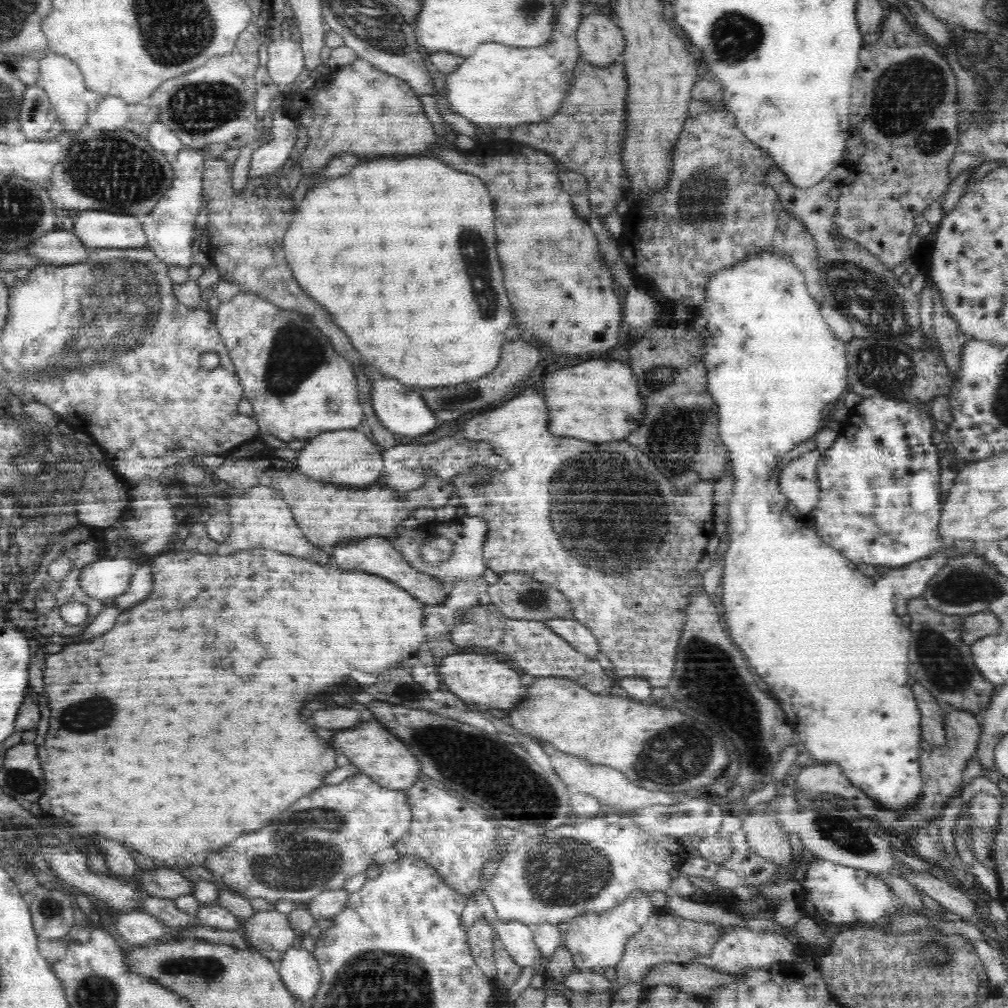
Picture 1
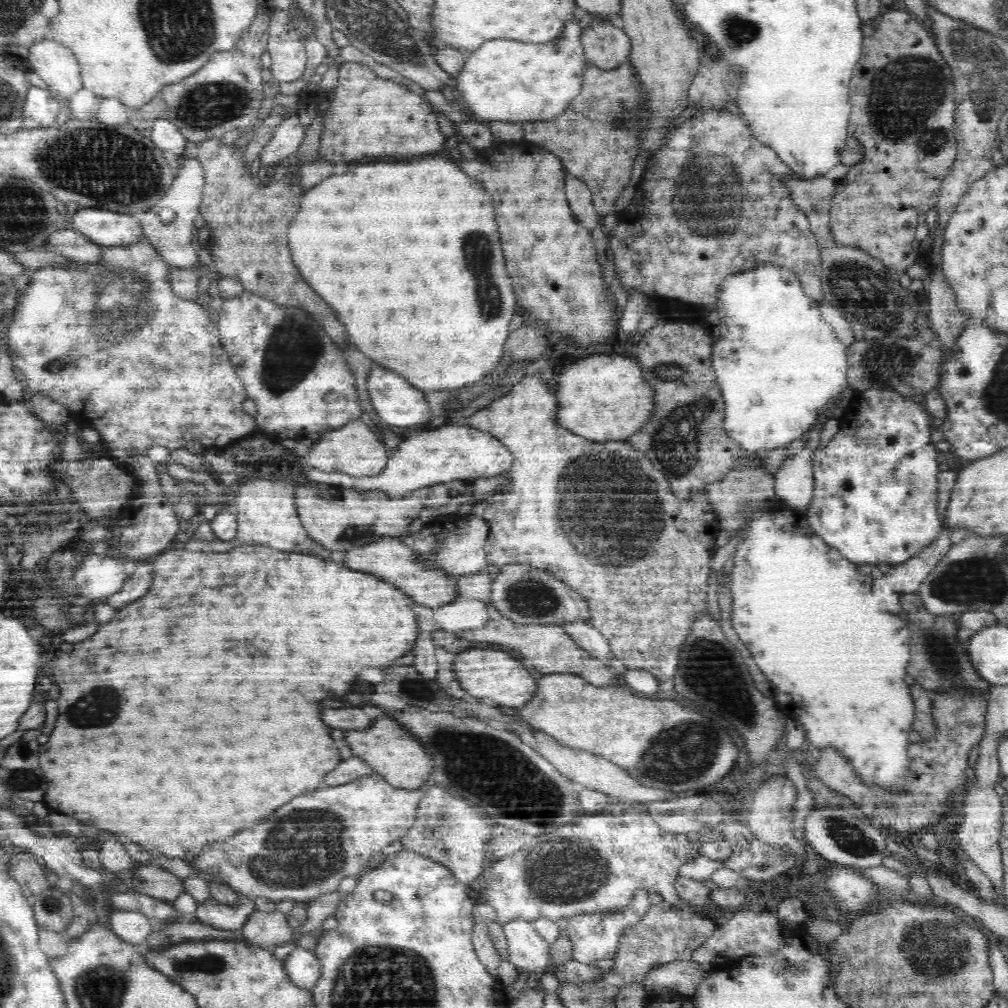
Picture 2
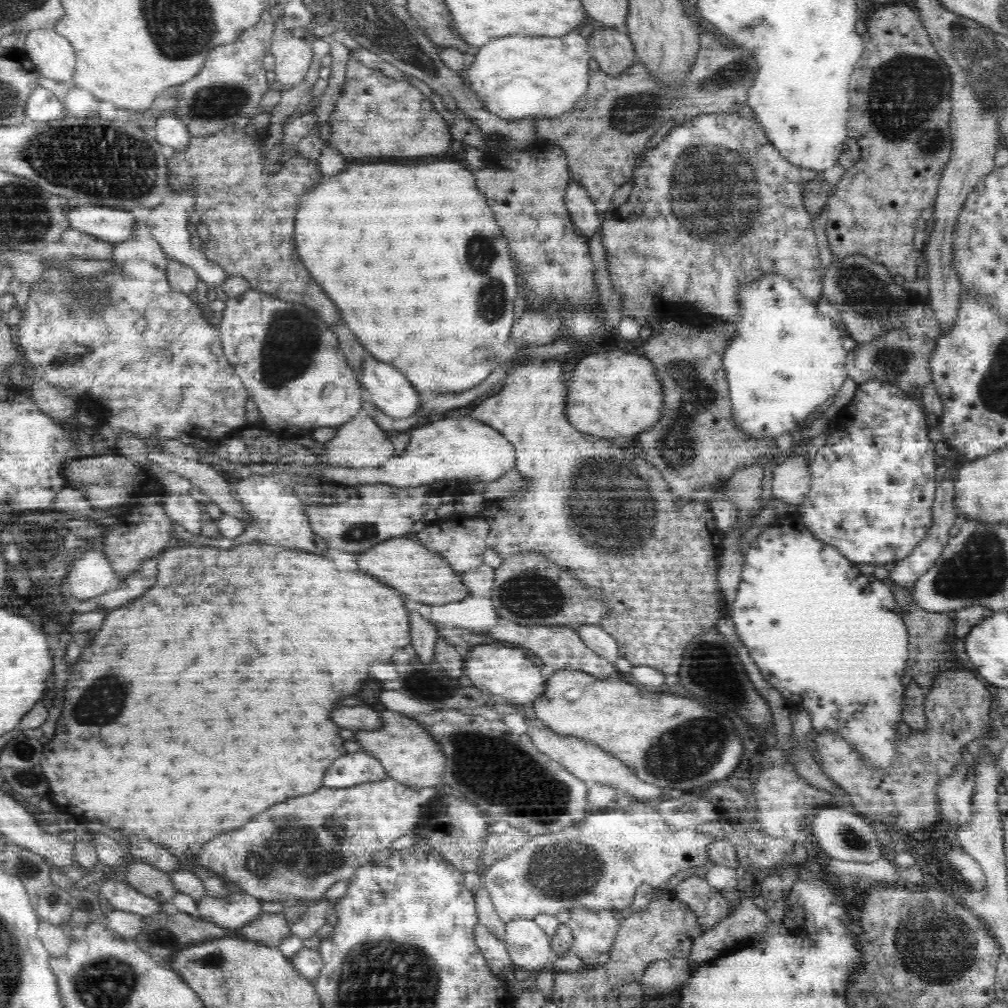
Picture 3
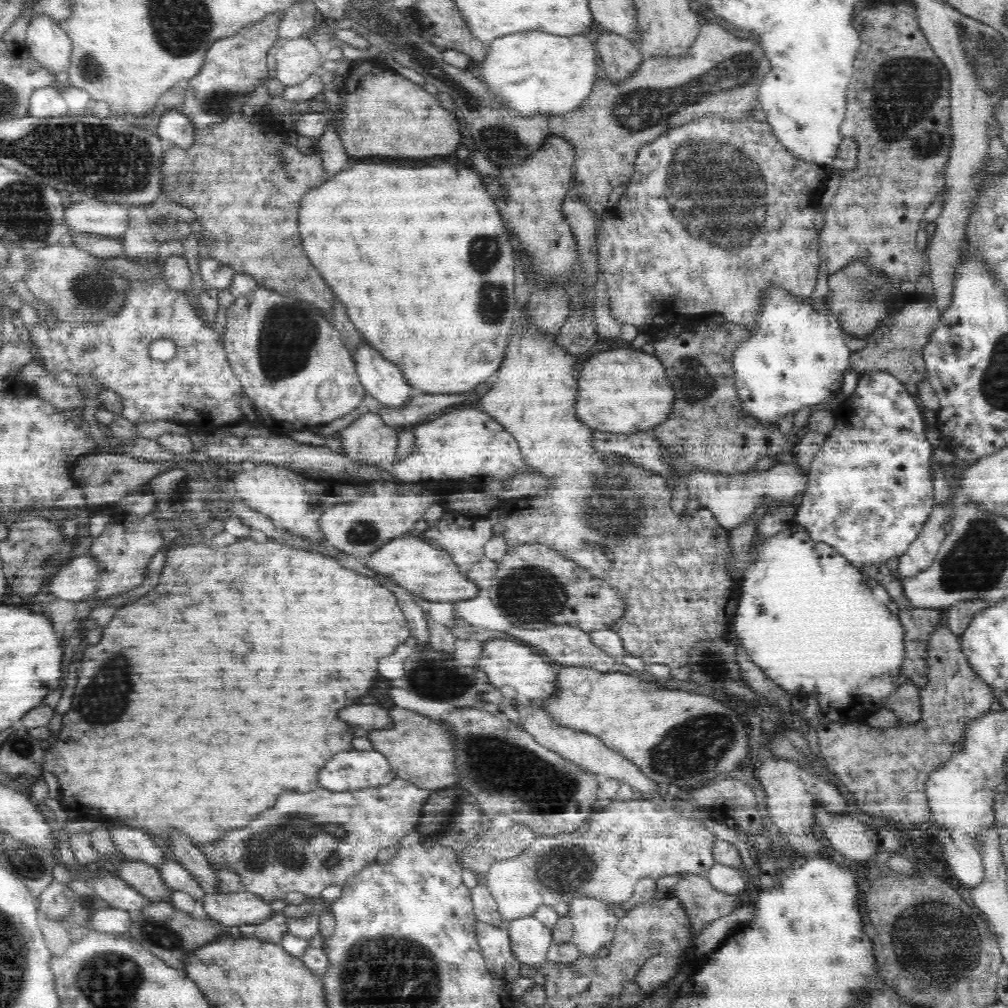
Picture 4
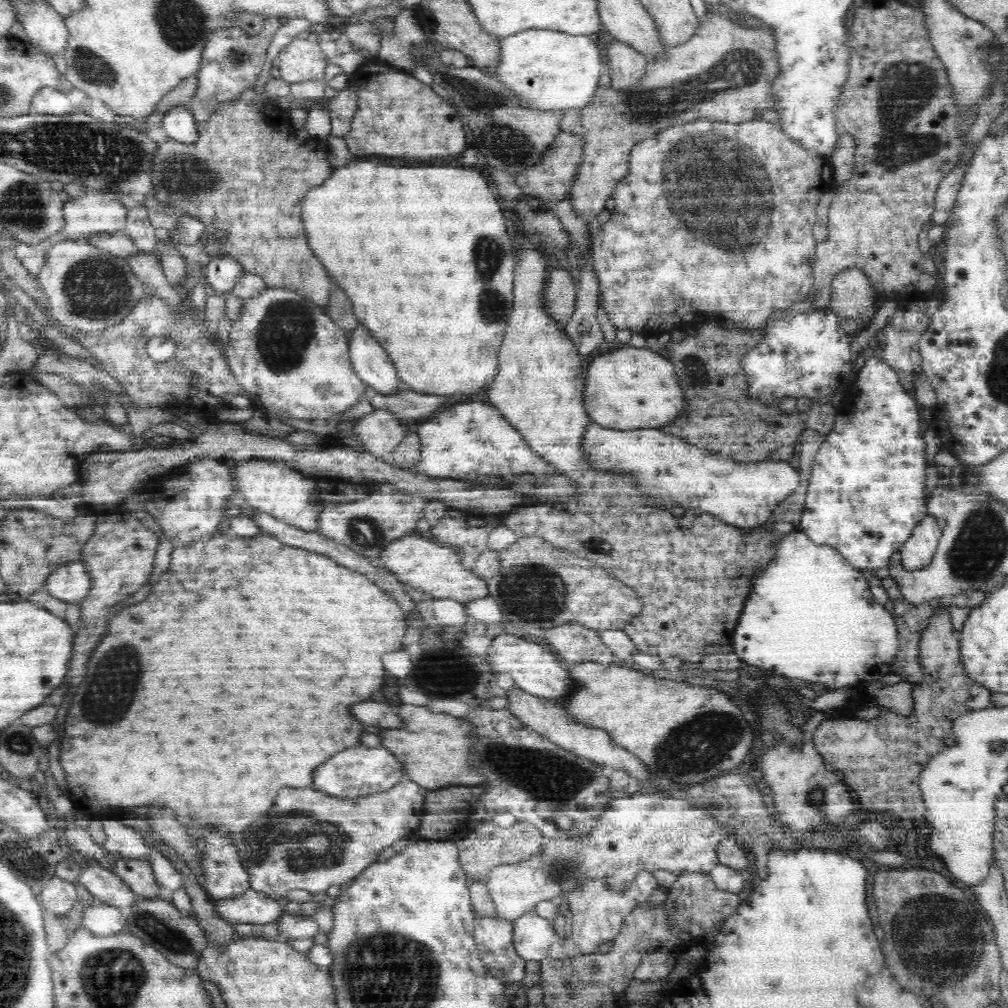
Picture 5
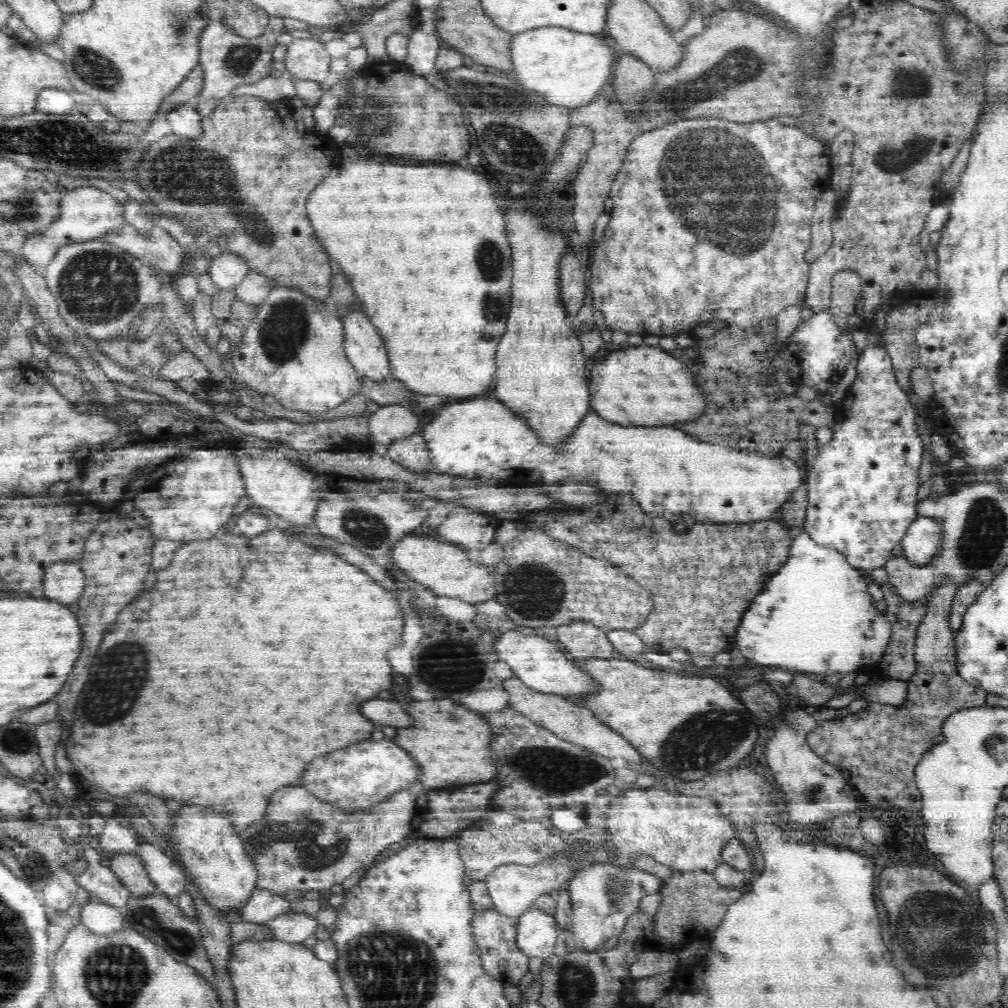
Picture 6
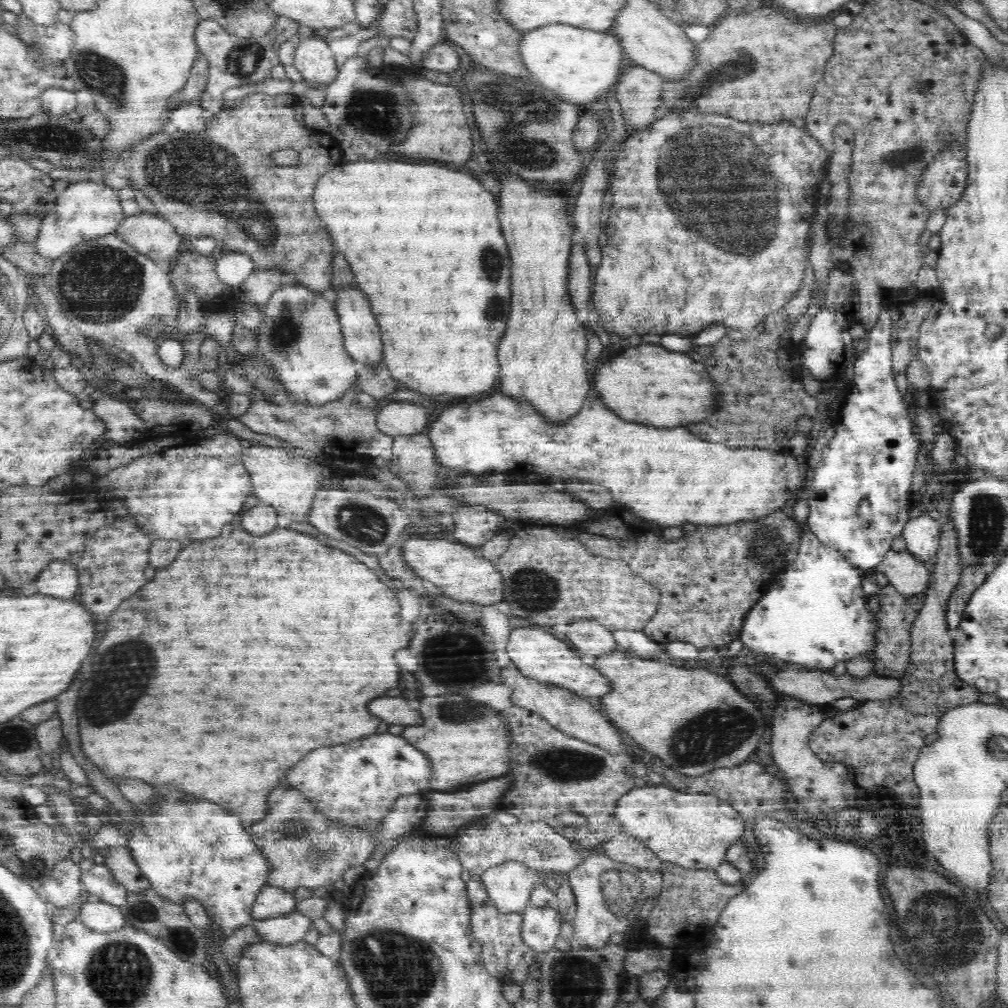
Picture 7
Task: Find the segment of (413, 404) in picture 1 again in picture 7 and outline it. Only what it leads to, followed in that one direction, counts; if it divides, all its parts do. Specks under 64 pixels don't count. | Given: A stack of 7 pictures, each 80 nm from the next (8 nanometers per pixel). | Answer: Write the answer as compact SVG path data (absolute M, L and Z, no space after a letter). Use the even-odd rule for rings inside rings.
M346 286L338 287L338 316L346 352L359 366L383 362L382 340L366 296Z

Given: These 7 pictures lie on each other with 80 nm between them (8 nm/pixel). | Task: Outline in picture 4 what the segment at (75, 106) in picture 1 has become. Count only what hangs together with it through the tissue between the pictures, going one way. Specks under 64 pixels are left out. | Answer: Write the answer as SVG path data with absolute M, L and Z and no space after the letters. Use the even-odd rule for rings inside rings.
M36 14L26 31L25 45L33 58L53 71L68 72L71 66L72 44L60 23L46 14Z

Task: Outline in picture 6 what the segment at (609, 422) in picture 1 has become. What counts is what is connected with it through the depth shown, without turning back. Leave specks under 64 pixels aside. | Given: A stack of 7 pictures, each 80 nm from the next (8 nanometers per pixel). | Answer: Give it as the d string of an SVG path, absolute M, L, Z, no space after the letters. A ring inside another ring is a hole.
M630 346L597 360L590 370L589 393L589 408L594 407L604 419L620 423L622 426L668 427L674 424L683 425L686 421L698 418L699 414L704 413L706 406L706 395L692 371L682 361L672 358L670 353L662 350L659 346Z

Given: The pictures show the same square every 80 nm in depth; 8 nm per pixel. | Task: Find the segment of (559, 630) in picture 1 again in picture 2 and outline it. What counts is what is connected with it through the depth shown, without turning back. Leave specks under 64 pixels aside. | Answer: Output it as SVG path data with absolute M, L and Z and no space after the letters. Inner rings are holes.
M563 622L559 625L564 627L582 650L589 651L594 658L602 659L608 664L614 657L608 641L589 622Z

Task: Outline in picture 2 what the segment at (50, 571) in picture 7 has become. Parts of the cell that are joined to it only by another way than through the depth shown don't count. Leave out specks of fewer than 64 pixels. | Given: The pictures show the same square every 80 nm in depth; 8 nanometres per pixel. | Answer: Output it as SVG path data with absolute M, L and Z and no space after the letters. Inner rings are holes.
M89 554L73 571L73 580L80 597L92 602L104 600L122 588L139 561L124 560L115 555Z

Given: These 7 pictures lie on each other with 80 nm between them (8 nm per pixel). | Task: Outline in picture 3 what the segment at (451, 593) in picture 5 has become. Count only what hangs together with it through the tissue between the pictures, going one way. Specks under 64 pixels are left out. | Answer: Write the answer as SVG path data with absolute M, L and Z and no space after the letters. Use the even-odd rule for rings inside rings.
M395 537L378 543L367 551L357 553L356 562L360 573L372 575L381 583L394 586L396 590L406 594L410 601L439 606L470 596L468 588L464 586L449 562L436 550L422 546L414 538Z

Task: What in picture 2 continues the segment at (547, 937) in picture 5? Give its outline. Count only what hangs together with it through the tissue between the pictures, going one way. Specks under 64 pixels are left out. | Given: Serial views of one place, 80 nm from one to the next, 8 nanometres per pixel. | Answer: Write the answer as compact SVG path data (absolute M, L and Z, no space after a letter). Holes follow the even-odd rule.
M514 918L502 925L508 957L520 971L541 971L551 963L551 945L546 943L532 922Z

